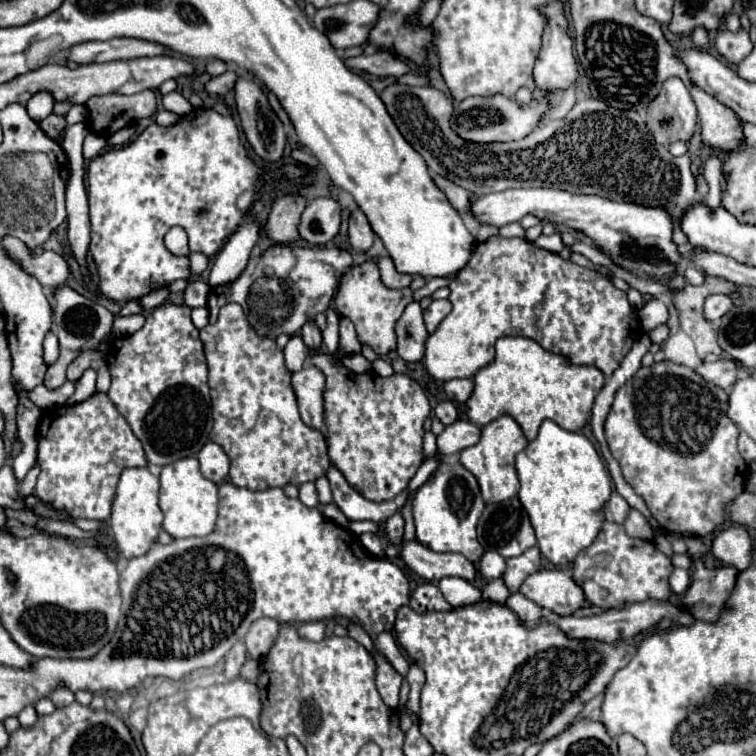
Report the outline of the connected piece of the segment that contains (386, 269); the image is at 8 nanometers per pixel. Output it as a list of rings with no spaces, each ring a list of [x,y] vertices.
[[[388,256],[378,260],[378,268],[380,268],[380,278],[388,288],[406,288],[412,282],[412,276],[396,272],[396,268]]]

